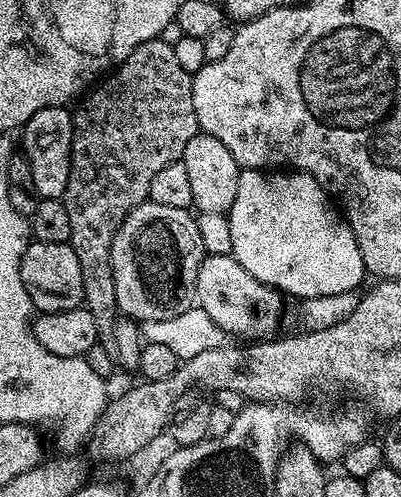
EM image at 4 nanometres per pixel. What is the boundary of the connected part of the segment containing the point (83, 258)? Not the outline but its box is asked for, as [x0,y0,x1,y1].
[64,37,200,336]

